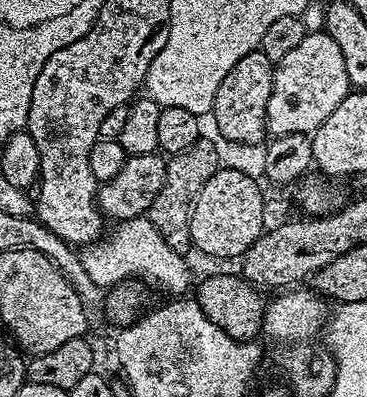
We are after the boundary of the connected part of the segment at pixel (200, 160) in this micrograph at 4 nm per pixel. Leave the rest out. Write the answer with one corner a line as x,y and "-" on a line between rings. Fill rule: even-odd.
207,136
191,145
184,152
172,155
167,161
167,176
165,183
159,190
158,196
152,201
147,217
152,222
163,240
167,241
172,250
179,251
182,254
188,253
192,247
190,240
190,212
193,209
194,200
198,198
207,180
214,175
215,171
220,169
219,152
216,146

